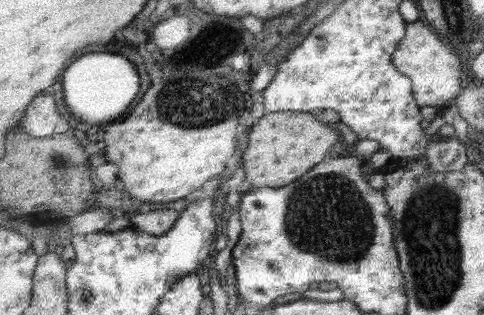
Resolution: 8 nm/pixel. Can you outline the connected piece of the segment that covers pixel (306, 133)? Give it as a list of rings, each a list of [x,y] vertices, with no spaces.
[[[276,111],[264,113],[250,129],[250,149],[246,159],[246,179],[252,183],[253,190],[262,187],[286,187],[296,181],[312,167],[328,160],[330,149],[338,143],[338,130],[323,123],[319,115],[301,111]]]

